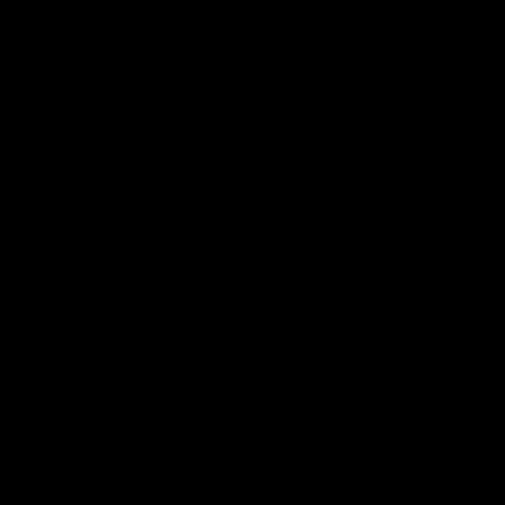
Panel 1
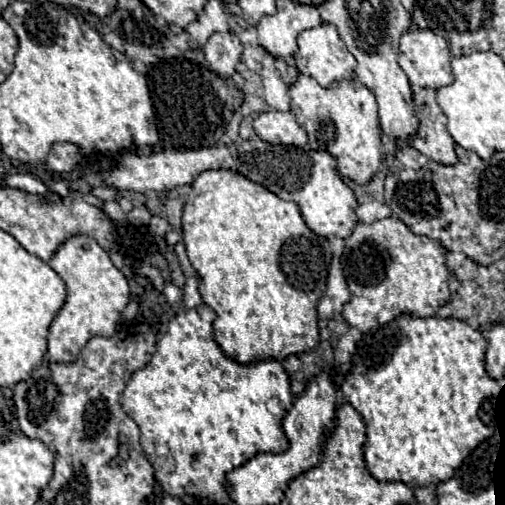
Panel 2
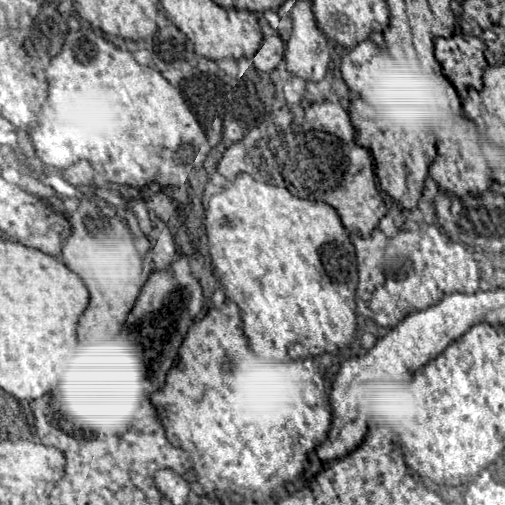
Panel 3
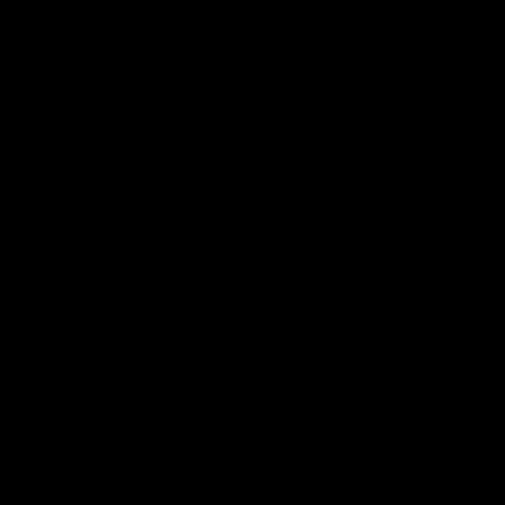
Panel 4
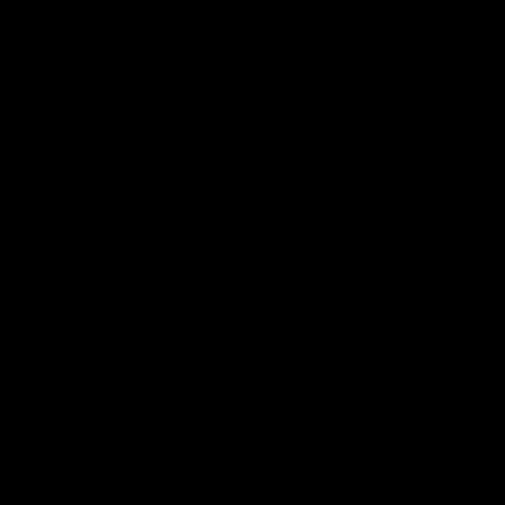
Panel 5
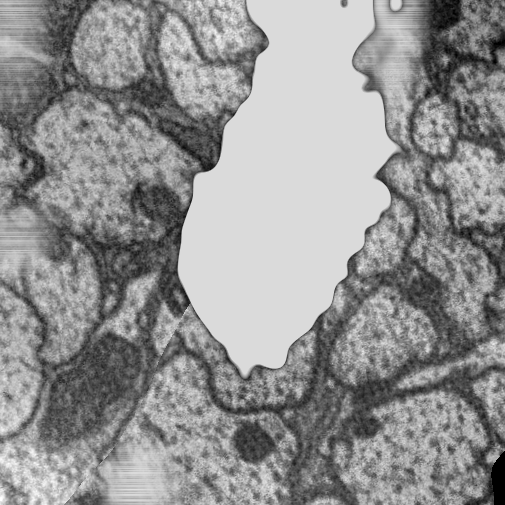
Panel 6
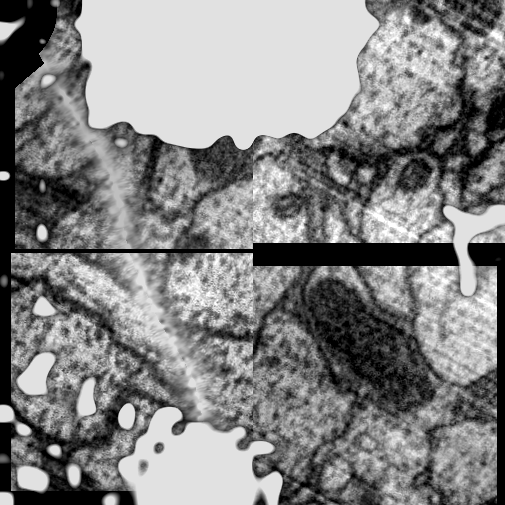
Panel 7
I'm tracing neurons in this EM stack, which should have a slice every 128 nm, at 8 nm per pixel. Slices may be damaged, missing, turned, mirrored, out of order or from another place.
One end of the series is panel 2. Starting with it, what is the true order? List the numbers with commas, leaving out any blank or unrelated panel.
2, 3, 7, 6

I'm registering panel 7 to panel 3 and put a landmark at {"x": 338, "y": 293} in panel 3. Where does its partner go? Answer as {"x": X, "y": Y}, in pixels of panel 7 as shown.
{"x": 181, "y": 262}

